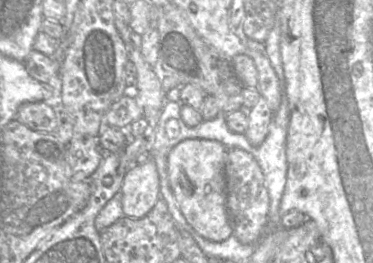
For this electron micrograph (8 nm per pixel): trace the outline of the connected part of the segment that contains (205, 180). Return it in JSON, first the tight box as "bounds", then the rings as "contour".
{"bounds":[167,139,232,242],"contour":[[[186,139],[171,149],[167,159],[169,184],[180,211],[200,236],[214,242],[224,241],[232,234],[227,212],[227,150],[218,141]]]}

